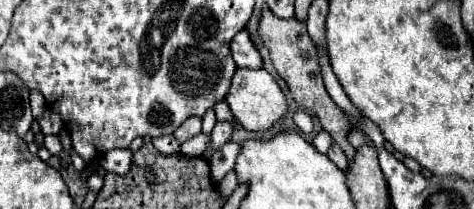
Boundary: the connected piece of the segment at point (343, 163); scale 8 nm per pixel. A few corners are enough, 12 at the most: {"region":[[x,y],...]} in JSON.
{"region":[[337,143],[329,147],[327,157],[339,169],[347,169],[347,157]]}

